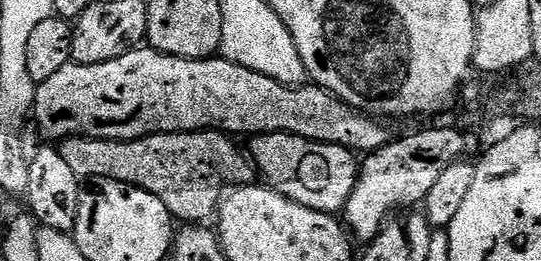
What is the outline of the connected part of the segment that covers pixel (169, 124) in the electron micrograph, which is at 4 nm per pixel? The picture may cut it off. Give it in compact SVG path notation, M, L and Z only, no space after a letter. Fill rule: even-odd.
M139 46L112 62L104 62L103 64L75 64L73 62L65 64L60 70L56 70L56 74L52 74L52 78L48 78L40 85L37 85L34 93L34 106L32 109L33 119L38 119L38 128L46 136L58 136L57 138L65 138L67 136L91 136L97 140L135 140L141 136L150 136L154 132L201 132L203 130L218 130L235 134L234 132L250 132L249 134L261 134L264 132L287 132L288 134L296 134L300 138L308 138L316 142L324 142L325 144L339 144L350 149L355 154L369 154L380 150L386 144L390 143L392 133L390 133L389 123L383 122L381 119L369 116L367 112L357 112L355 108L350 108L342 100L337 100L331 92L327 92L325 88L317 86L291 86L281 84L278 80L268 78L264 74L260 74L256 70L248 70L244 66L240 66L236 62L225 58L211 58L209 60L185 60L184 58L176 58L169 56L163 52L157 52L155 48L149 46Z

